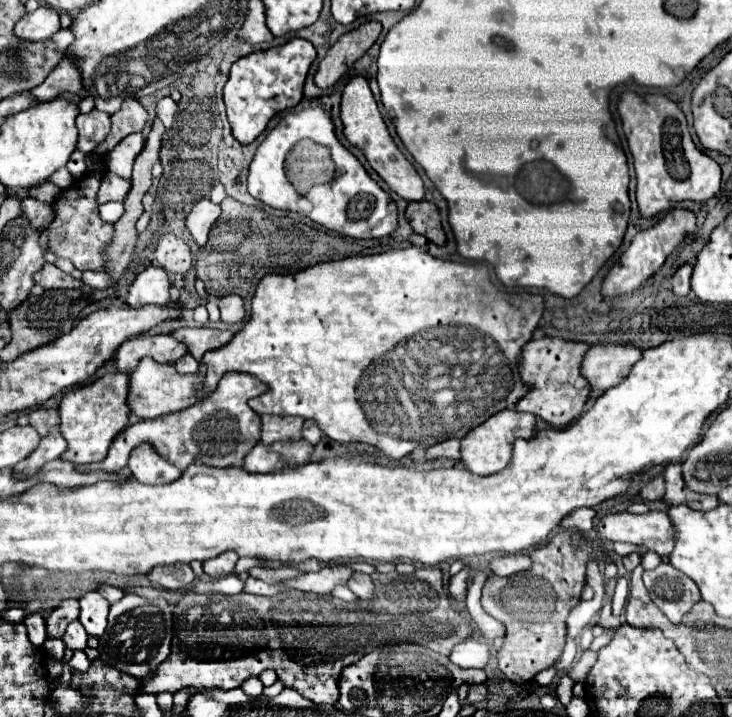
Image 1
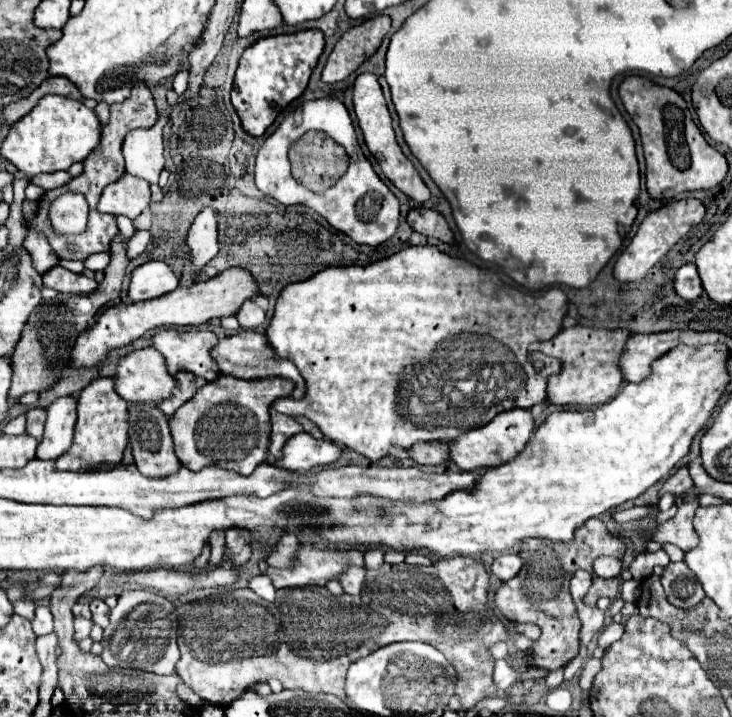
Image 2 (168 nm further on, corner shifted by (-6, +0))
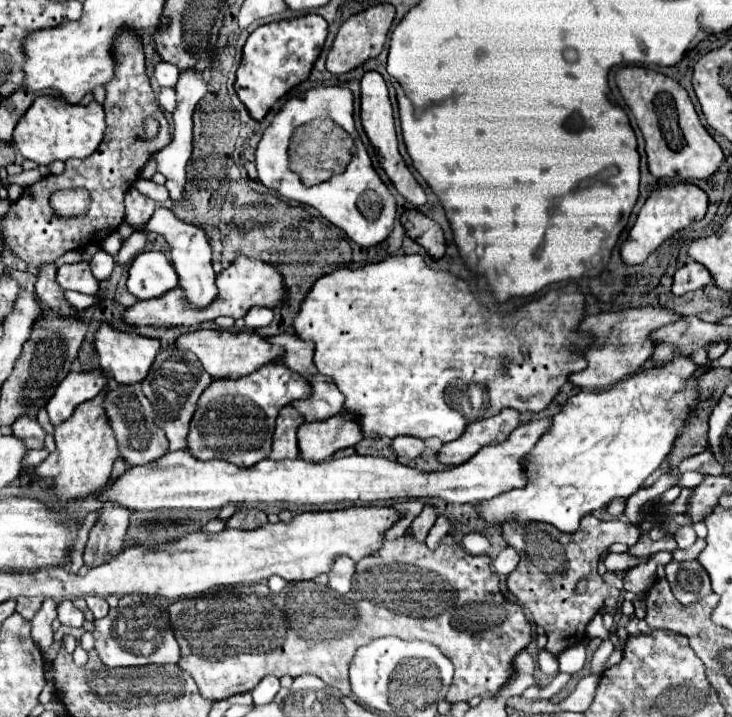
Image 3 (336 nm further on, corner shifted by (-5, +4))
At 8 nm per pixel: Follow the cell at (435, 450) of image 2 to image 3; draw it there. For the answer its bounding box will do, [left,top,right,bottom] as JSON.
[391,438,423,458]

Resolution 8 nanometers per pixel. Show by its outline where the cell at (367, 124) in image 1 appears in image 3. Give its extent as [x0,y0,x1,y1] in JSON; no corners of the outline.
[361,72,427,208]

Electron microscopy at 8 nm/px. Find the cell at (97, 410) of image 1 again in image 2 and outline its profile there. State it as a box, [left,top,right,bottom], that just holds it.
[56,378,128,470]

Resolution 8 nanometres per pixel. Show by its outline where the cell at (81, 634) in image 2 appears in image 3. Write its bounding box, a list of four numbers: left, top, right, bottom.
[59,600,83,628]

